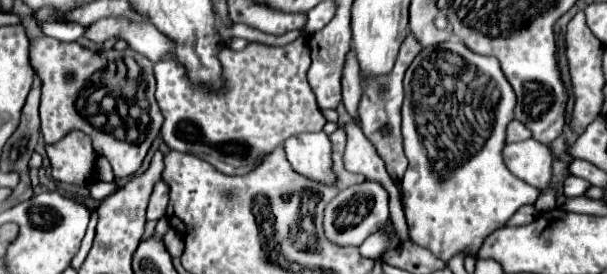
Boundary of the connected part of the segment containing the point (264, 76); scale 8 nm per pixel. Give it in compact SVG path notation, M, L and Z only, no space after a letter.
M296 39L284 47L268 47L256 43L246 45L246 49L242 51L232 51L230 47L224 47L218 57L224 67L222 77L226 79L224 95L210 93L202 87L190 87L186 75L182 75L184 69L178 67L174 59L166 59L154 65L154 75L158 81L156 101L160 103L164 115L160 137L172 151L194 153L196 157L208 161L226 175L246 175L256 167L256 163L262 161L266 153L282 145L288 137L300 135L304 131L322 131L326 119L322 117L316 97L306 81L306 71L310 67L310 49L306 45L306 39Z

